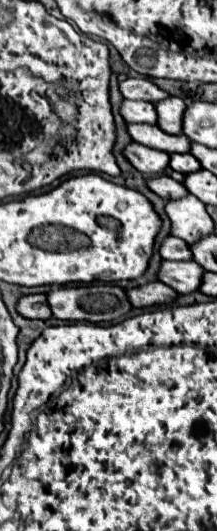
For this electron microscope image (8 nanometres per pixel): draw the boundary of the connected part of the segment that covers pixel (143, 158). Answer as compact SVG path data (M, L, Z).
M131 143L125 147L125 155L131 161L131 165L147 177L163 175L165 169L169 169L169 153L165 151L157 151L139 143Z

